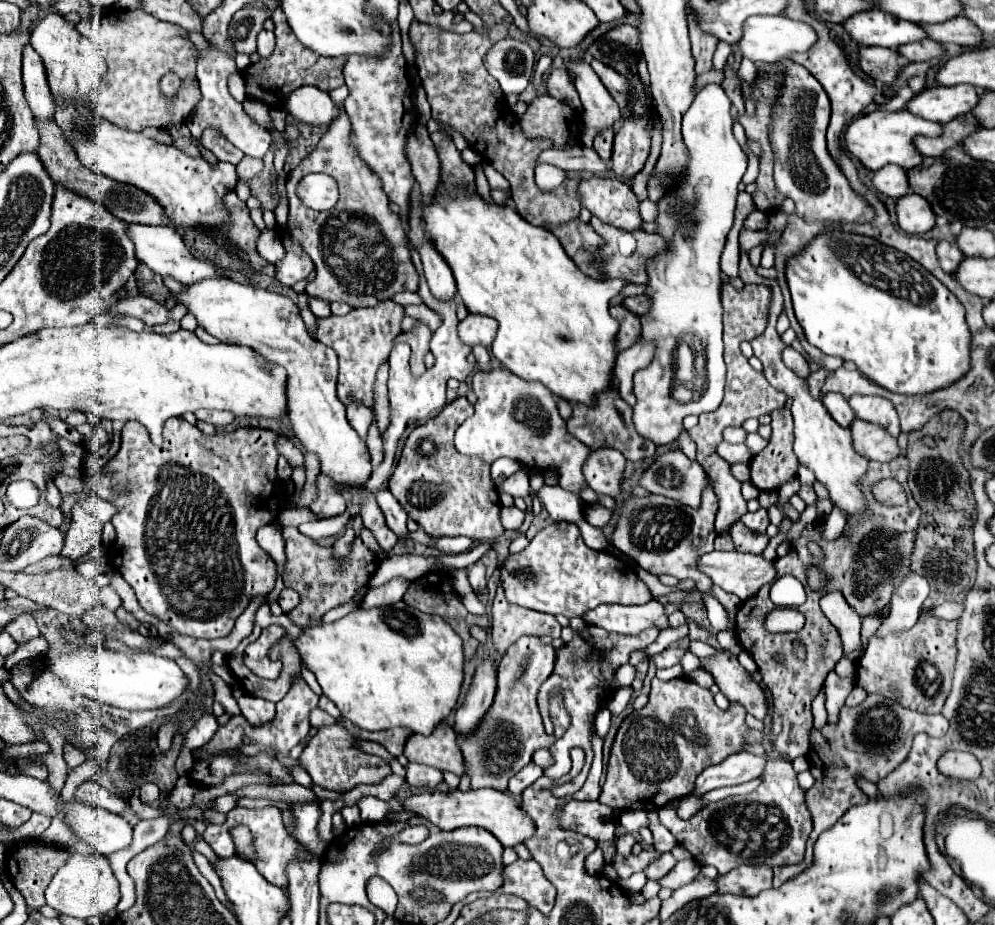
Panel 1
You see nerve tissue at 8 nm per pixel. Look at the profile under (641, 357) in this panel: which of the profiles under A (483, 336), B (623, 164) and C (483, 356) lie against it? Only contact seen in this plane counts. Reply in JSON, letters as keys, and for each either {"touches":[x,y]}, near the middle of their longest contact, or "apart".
{"A":"apart","B":"apart","C":"apart"}

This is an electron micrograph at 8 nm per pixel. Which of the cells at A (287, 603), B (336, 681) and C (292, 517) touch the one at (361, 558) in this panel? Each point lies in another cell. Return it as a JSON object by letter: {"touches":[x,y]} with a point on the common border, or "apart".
{"A":{"touches":[297,593]},"B":{"touches":[309,620]},"C":{"touches":[289,525]}}

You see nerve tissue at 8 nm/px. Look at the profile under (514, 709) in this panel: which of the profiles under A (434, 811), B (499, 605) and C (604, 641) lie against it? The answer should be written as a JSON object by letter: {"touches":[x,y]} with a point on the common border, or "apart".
{"A":{"touches":[489,787]},"B":{"touches":[514,643]},"C":{"touches":[537,696]}}

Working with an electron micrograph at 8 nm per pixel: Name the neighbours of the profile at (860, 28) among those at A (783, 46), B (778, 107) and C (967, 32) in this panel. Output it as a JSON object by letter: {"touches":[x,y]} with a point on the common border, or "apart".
{"A":"apart","B":"apart","C":{"touches":[923,30]}}

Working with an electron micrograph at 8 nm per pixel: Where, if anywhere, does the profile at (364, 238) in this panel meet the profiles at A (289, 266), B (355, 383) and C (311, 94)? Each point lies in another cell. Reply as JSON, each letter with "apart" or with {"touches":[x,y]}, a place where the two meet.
{"A":{"touches":[301,247]},"B":{"touches":[372,306]},"C":{"touches":[335,119]}}

